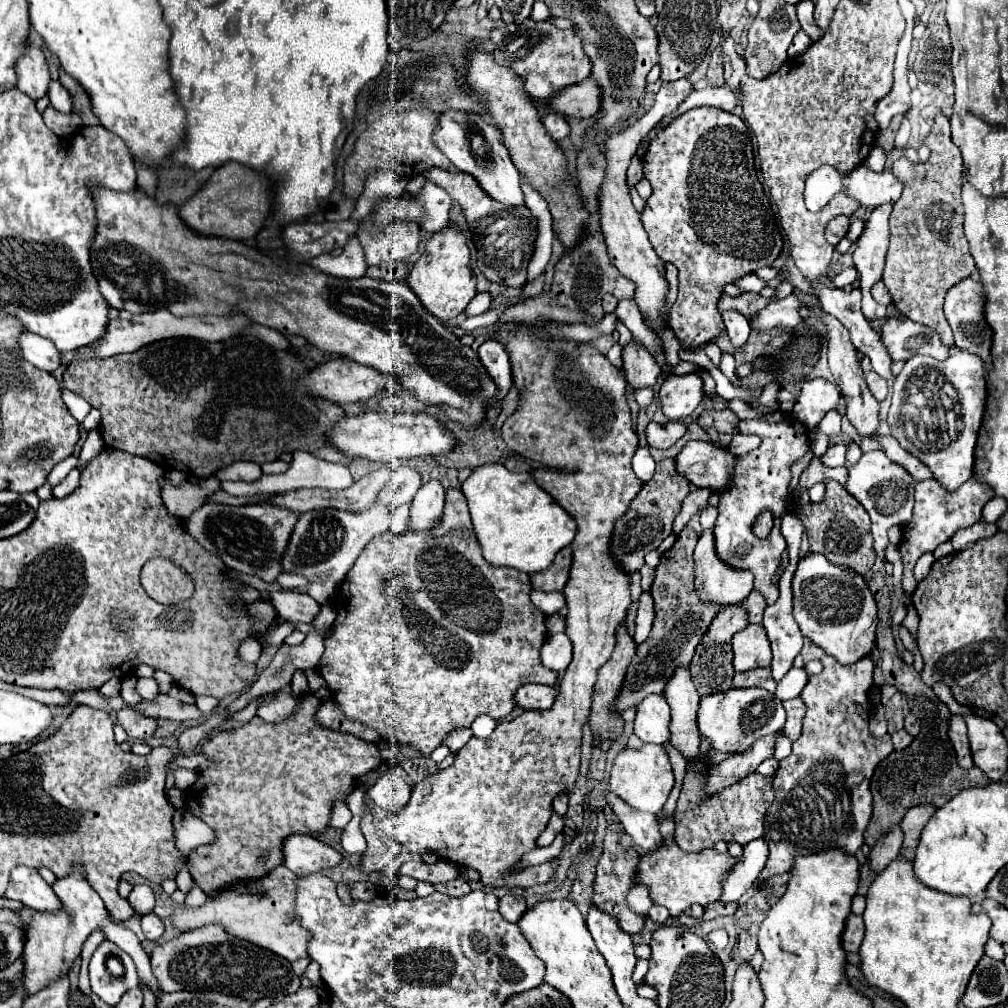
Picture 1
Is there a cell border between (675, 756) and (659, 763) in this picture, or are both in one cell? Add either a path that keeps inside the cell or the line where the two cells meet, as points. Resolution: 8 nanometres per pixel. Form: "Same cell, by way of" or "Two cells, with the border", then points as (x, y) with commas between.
Two cells, with the border (659, 816), (675, 784), (670, 759), (663, 745)

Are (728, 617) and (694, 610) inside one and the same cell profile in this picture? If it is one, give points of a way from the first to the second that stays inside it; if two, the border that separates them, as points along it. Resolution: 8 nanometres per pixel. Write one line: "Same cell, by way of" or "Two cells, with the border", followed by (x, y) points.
Two cells, with the border (688, 667), (697, 646), (701, 643), (715, 616), (721, 611), (722, 606)

